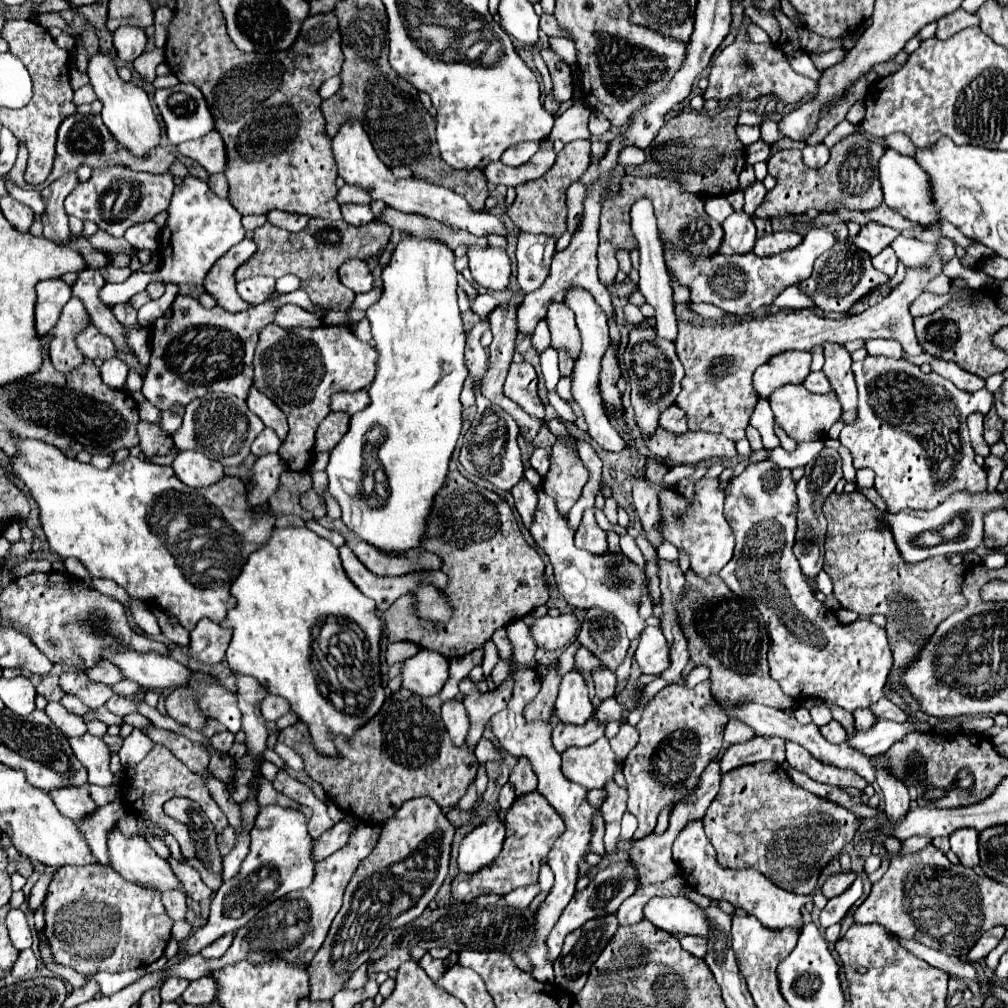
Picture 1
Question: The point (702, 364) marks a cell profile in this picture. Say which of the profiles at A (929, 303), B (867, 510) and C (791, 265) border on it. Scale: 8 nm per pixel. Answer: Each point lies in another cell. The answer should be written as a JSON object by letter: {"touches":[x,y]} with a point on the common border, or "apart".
{"A":{"touches":[911,302]},"B":"apart","C":{"touches":[746,316]}}

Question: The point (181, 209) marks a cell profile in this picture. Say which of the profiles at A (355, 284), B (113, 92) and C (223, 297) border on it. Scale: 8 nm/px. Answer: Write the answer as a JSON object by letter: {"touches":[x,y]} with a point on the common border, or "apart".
{"A":"apart","B":"apart","C":{"touches":[220,258]}}

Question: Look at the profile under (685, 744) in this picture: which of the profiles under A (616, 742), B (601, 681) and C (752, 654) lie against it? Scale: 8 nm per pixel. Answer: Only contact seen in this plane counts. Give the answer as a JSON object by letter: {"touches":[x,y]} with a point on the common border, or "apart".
{"A":{"touches":[637,743]},"B":"apart","C":{"touches":[712,693]}}

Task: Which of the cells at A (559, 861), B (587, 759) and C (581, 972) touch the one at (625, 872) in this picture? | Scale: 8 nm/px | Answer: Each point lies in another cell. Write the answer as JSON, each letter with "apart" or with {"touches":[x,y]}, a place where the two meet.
{"A":{"touches":[553,927]},"B":"apart","C":{"touches":[580,927]}}

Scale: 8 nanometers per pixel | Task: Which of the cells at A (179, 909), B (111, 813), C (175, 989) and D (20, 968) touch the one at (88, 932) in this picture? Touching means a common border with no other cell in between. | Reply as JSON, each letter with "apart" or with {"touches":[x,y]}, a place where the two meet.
{"A":{"touches":[165,909]},"B":{"touches":[103,864]},"C":"apart","D":"apart"}

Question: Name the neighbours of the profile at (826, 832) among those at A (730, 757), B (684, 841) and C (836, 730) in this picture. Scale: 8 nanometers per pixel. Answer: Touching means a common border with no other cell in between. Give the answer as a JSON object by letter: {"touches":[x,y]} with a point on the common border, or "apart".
{"A":{"touches":[753,763]},"B":{"touches":[745,868]},"C":"apart"}

